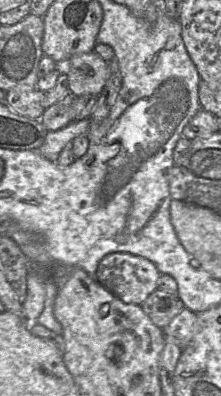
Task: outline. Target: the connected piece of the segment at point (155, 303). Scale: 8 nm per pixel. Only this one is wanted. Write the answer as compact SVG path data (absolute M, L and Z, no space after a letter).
M155 289L140 307L151 322L162 329L183 310L184 304L178 294Z

